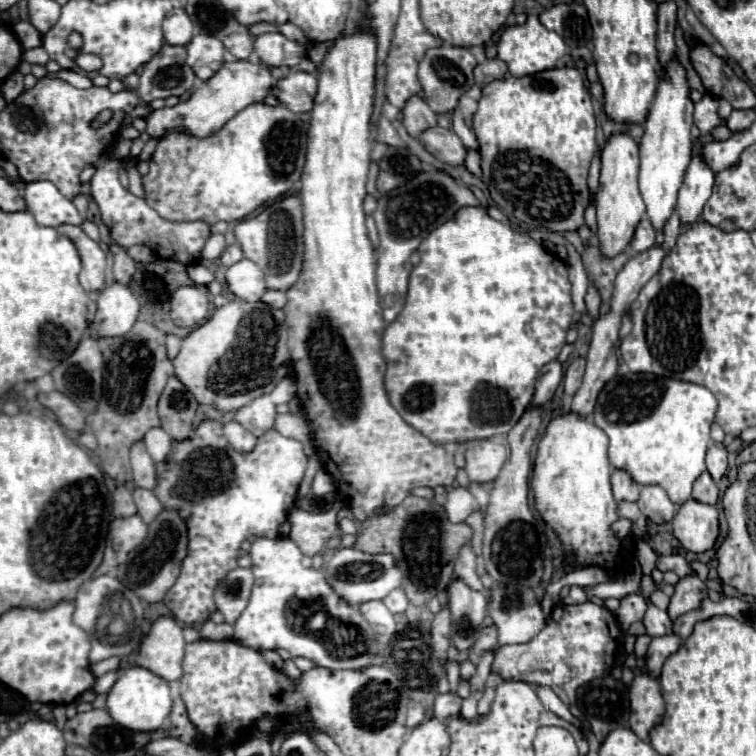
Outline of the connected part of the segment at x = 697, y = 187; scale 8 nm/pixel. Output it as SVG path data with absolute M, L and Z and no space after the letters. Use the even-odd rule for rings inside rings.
M702 145L694 147L694 155L688 165L682 189L678 191L676 213L682 225L688 225L688 227L698 221L706 201L712 195L712 185L714 185L714 171L702 161L700 147Z

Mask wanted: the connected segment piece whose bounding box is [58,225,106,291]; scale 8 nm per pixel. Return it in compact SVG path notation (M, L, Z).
M60 225L60 233L64 233L78 249L82 259L82 271L78 275L80 285L86 291L100 291L106 283L106 253L102 251L98 241L92 241L80 227L76 225Z

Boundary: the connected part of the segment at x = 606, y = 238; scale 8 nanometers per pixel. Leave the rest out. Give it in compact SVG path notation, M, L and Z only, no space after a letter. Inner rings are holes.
M614 133L600 155L602 171L600 171L600 187L596 195L596 211L598 211L598 239L602 253L622 253L632 237L638 221L646 213L646 205L638 191L638 143L628 133Z

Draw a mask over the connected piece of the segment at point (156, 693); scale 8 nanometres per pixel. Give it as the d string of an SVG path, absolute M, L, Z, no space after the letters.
M138 665L128 667L120 673L118 681L114 683L114 687L108 691L108 699L106 699L106 709L110 713L110 717L122 725L124 729L130 731L142 731L142 733L152 733L160 727L166 725L166 719L170 715L172 709L172 695L170 695L170 685L160 679L158 675L150 673L148 669L142 669Z

